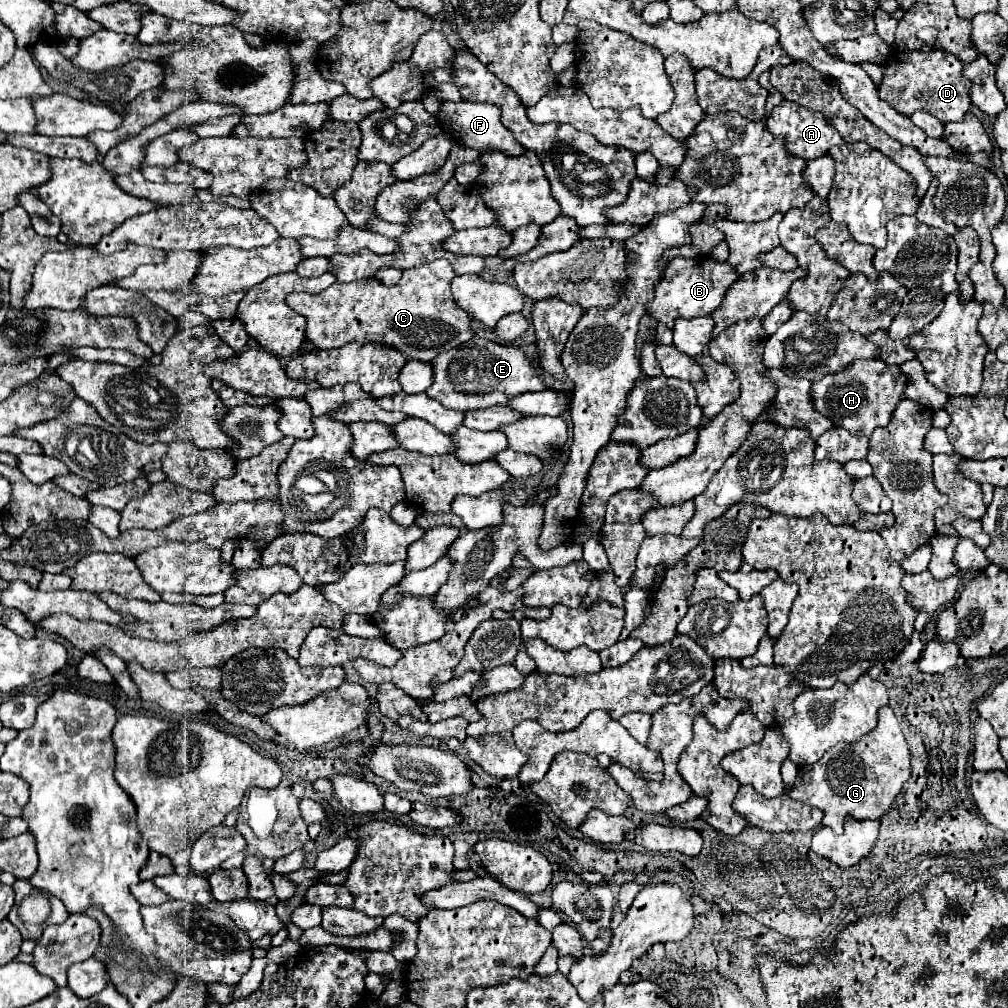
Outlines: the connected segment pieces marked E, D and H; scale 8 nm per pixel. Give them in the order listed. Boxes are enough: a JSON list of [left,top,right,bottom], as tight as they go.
[[427,338,547,410],[879,28,971,124],[813,360,907,436]]

